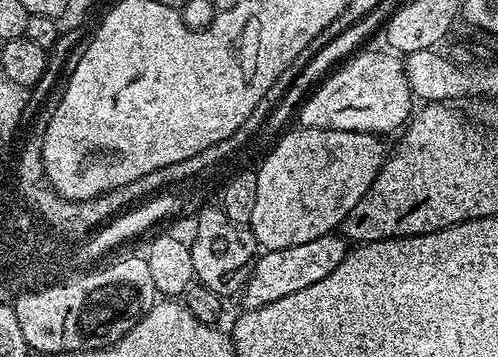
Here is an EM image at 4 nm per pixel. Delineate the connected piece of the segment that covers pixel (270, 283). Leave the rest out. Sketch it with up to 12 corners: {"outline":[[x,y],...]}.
{"outline":[[339,233],[264,250],[242,306],[264,307],[309,289],[341,265]]}

